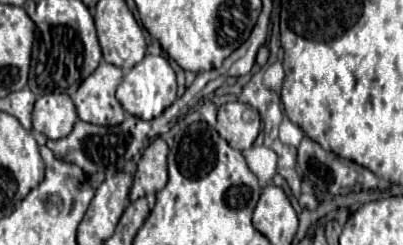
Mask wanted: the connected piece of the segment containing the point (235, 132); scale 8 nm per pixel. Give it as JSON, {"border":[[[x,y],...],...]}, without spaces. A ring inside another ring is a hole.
{"border":[[[231,101],[219,107],[215,129],[231,147],[245,151],[253,145],[261,131],[261,115],[247,103]]]}

